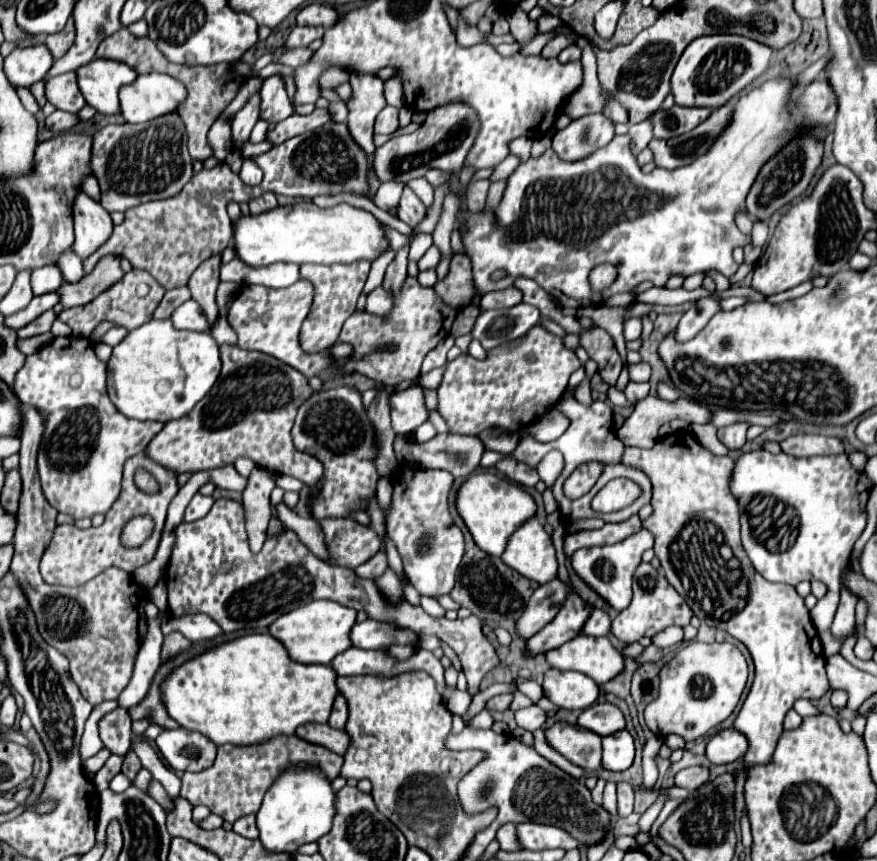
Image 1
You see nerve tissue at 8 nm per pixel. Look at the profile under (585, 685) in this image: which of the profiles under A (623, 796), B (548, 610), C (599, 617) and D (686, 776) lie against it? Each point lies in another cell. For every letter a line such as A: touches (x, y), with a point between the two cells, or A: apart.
A: apart
B: apart
C: apart
D: apart

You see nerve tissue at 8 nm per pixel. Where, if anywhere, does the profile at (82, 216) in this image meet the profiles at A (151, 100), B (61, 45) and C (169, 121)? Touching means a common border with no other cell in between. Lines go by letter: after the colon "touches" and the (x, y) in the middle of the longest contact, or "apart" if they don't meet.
A: apart
B: apart
C: touches (104, 208)

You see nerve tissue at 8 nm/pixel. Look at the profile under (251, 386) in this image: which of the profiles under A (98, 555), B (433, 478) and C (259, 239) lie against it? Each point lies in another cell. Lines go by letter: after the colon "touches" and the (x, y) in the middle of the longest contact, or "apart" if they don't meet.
A: touches (160, 464)
B: apart
C: apart

